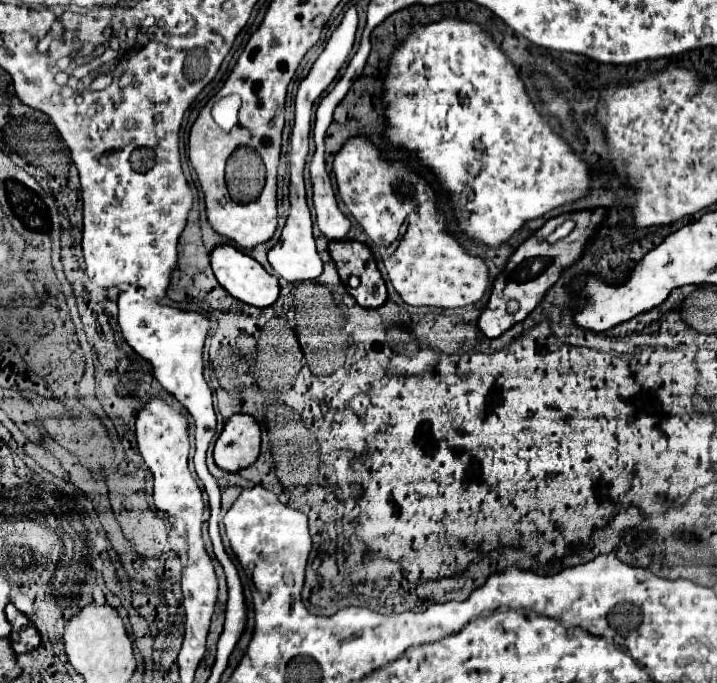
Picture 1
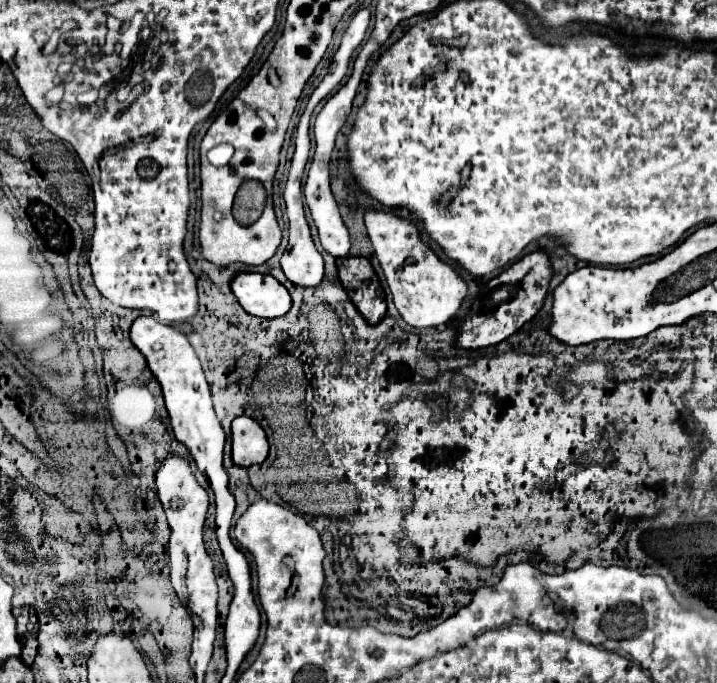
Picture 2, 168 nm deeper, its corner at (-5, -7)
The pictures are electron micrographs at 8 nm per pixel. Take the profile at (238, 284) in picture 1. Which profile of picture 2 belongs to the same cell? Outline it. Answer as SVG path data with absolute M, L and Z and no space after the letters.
M243 272L237 274L231 284L233 294L245 312L261 318L277 318L289 312L291 296L283 284L279 284L271 274Z

